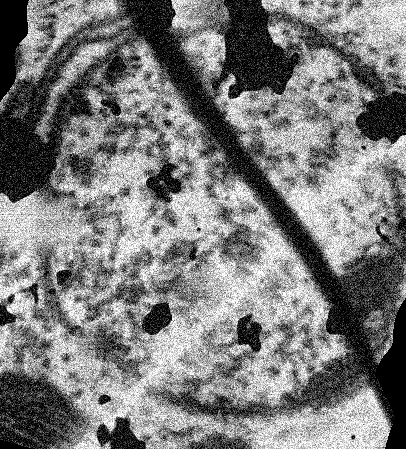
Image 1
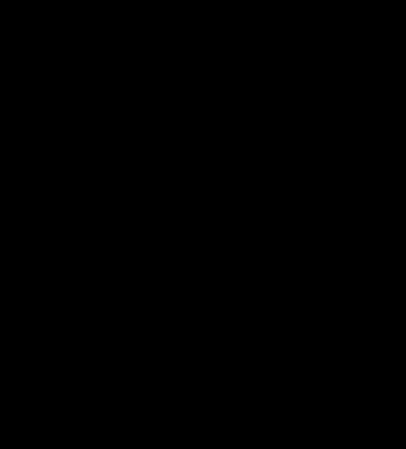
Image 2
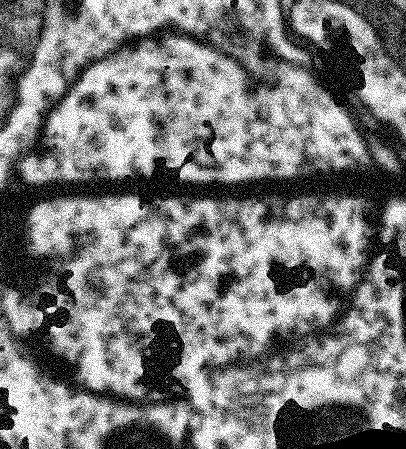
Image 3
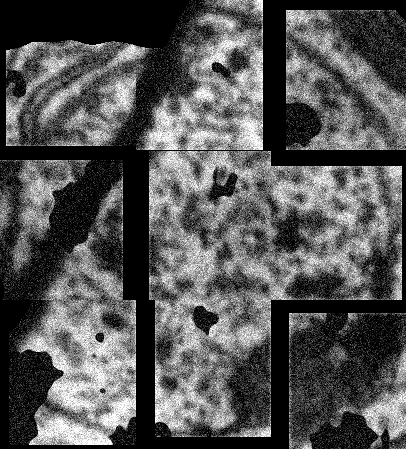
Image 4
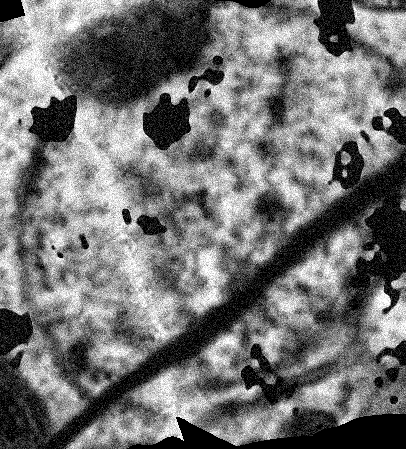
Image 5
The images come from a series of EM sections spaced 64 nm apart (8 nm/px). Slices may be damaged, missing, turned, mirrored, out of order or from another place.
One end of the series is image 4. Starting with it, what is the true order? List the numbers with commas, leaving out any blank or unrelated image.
4, 5, 1, 3

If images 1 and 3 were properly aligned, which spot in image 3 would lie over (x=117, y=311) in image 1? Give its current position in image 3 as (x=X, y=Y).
(x=278, y=311)

